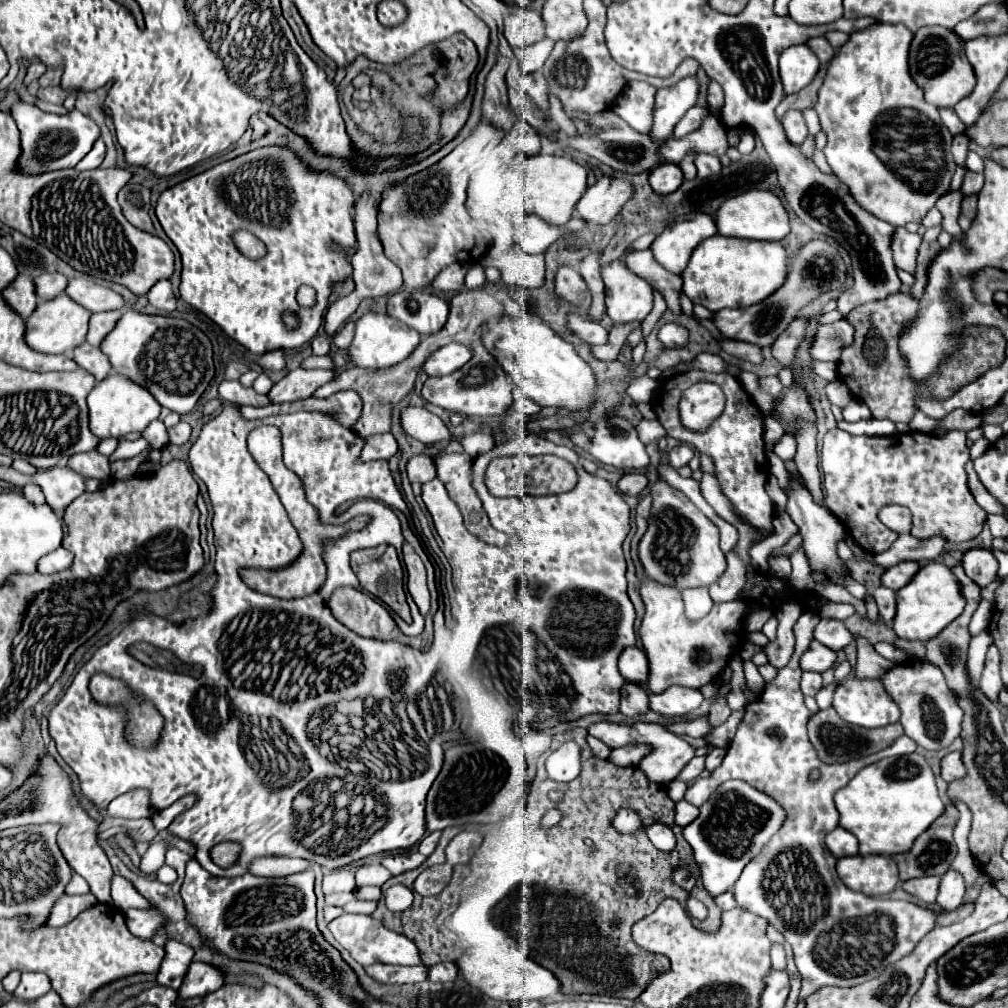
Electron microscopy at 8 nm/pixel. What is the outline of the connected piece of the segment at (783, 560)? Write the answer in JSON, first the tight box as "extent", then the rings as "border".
{"extent":[768,556,792,579],"border":[[[778,556],[768,558],[769,569],[781,579],[788,579],[792,572],[791,561],[788,557]]]}

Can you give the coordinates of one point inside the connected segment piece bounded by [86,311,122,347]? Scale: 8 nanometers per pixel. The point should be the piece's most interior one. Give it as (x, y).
(101, 324)

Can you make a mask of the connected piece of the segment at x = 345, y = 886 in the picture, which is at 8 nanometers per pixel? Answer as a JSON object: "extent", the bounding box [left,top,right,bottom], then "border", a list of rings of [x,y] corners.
{"extent":[322,869,354,893],"border":[[[334,869],[334,871],[328,871],[324,875],[324,883],[322,883],[322,889],[324,893],[350,893],[354,891],[354,873],[350,873],[348,869]]]}

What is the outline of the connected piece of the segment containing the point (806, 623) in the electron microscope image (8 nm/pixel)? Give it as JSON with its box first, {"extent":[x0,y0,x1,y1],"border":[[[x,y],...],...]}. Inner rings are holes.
{"extent":[685,611,938,999],"border":[[[810,611],[802,613],[794,625],[796,651],[790,663],[778,671],[774,681],[766,683],[766,693],[746,705],[744,719],[726,749],[722,765],[714,769],[712,777],[700,778],[688,787],[685,794],[689,803],[700,807],[720,783],[742,779],[774,797],[788,811],[780,831],[762,847],[760,855],[744,867],[734,885],[734,895],[738,907],[770,921],[792,945],[794,961],[802,975],[800,999],[806,999],[826,985],[852,987],[878,977],[884,967],[906,957],[910,953],[910,943],[918,943],[928,931],[932,931],[938,917],[936,911],[916,903],[868,897],[852,891],[836,875],[836,857],[832,857],[824,843],[826,833],[838,827],[840,819],[834,805],[834,793],[848,785],[862,767],[884,757],[909,755],[916,750],[917,744],[902,737],[884,751],[842,765],[826,765],[818,761],[818,755],[806,735],[810,711],[804,705],[804,695],[798,685],[802,676],[798,659],[808,649],[818,621],[820,615]],[[902,743],[910,745],[908,751],[902,749]],[[810,769],[820,769],[822,777],[818,781],[810,781]]]}

